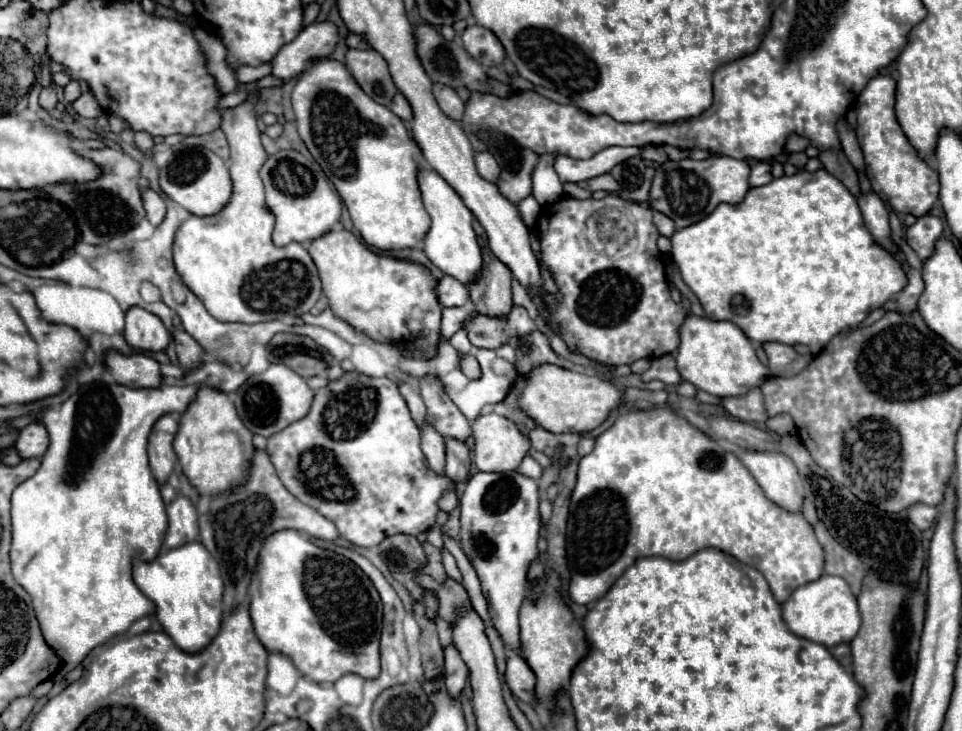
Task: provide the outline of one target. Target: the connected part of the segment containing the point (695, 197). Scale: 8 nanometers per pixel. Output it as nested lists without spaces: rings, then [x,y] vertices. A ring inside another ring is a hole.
[[[708,157],[704,161],[666,161],[660,169],[656,169],[650,189],[650,205],[652,209],[668,215],[678,229],[684,229],[692,223],[698,223],[700,219],[706,219],[706,215],[710,215],[720,203],[738,205],[750,189],[748,175],[748,163],[732,157]]]

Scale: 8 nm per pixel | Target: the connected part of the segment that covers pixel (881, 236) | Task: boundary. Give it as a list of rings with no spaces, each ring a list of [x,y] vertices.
[[[868,191],[868,193],[860,193],[856,197],[858,201],[858,207],[862,211],[862,217],[864,217],[864,223],[868,227],[868,231],[874,235],[874,239],[884,245],[886,249],[890,251],[896,251],[898,247],[892,243],[890,239],[890,225],[888,225],[888,207],[884,205],[884,201],[874,193],[874,191]]]

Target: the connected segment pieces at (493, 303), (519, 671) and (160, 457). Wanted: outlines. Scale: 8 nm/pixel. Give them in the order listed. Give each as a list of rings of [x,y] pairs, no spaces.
[[[474,223],[478,235],[478,245],[484,253],[484,267],[480,277],[470,283],[470,299],[476,305],[476,311],[490,317],[504,317],[512,309],[512,273],[510,269],[496,259],[488,247],[486,231],[480,223]]]
[[[512,655],[506,661],[506,685],[510,687],[512,695],[518,697],[524,703],[534,705],[534,685],[536,685],[536,675],[532,673],[532,669],[528,667],[528,663],[524,663],[524,659],[520,655]]]
[[[162,415],[150,433],[148,441],[148,457],[150,457],[150,467],[160,485],[166,483],[168,475],[174,471],[174,465],[178,461],[174,453],[174,435],[178,431],[178,421],[172,415]]]

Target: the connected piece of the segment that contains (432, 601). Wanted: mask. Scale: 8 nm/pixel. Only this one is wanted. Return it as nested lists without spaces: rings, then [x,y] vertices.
[[[426,591],[424,597],[422,597],[422,605],[426,609],[426,617],[428,619],[436,619],[438,617],[438,597],[434,593]]]

